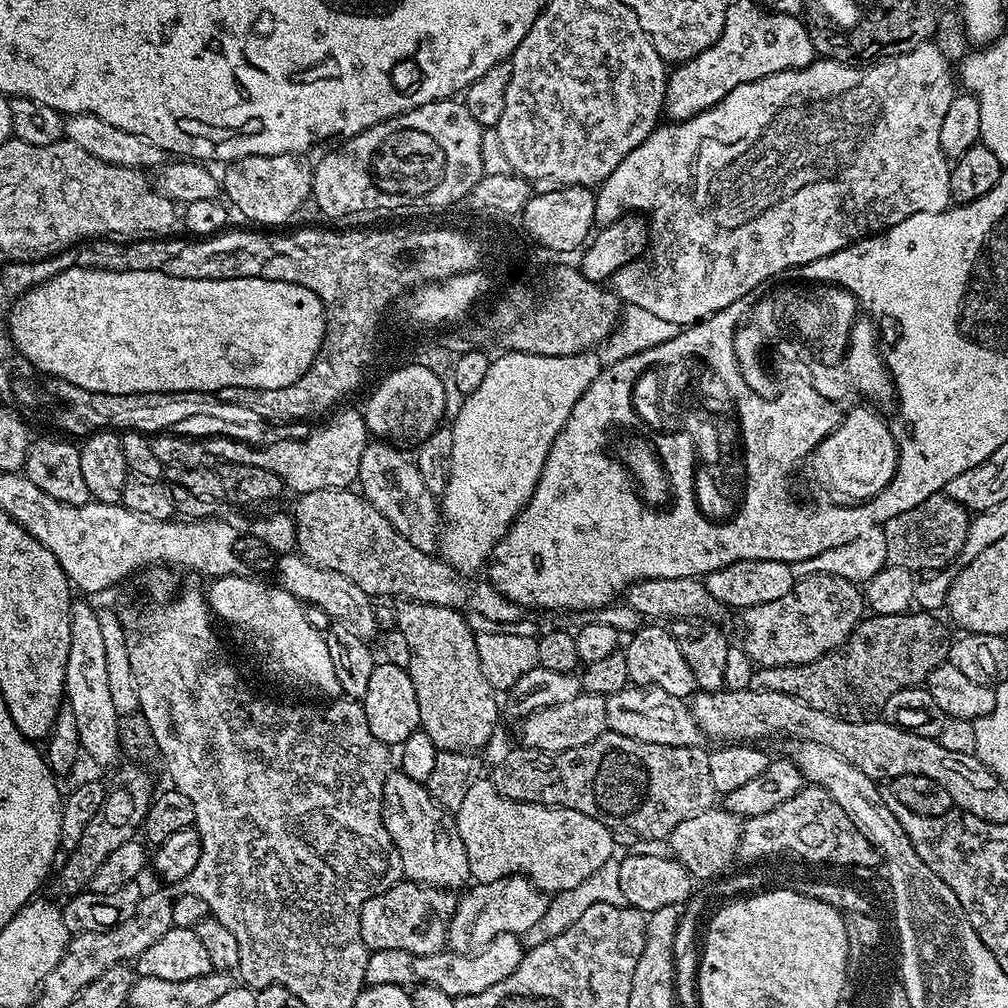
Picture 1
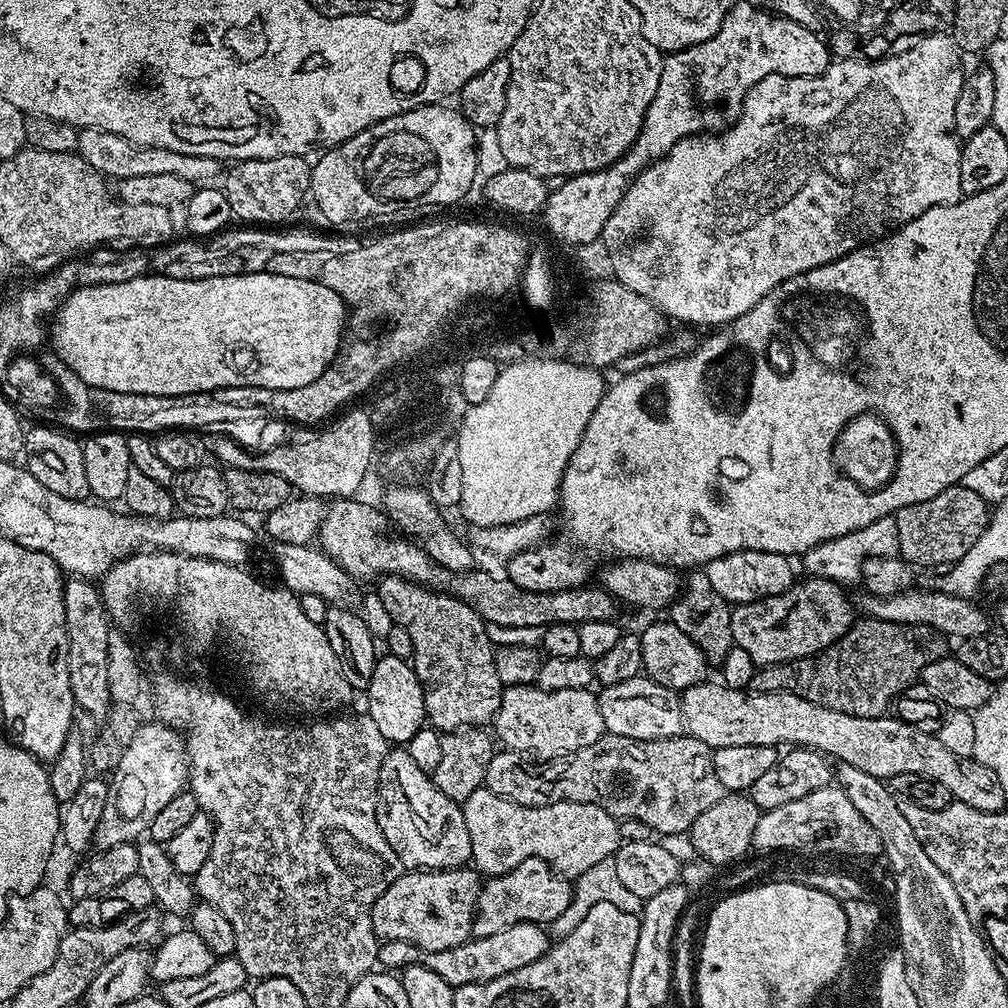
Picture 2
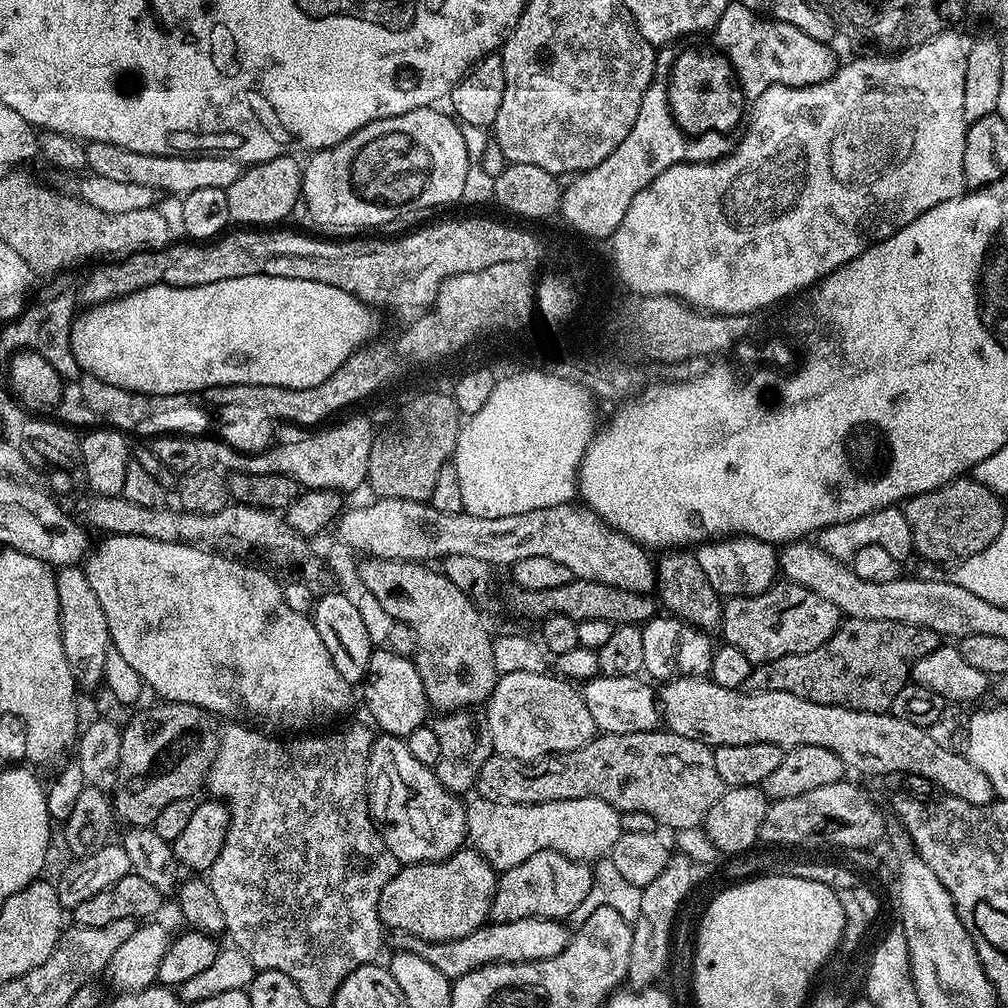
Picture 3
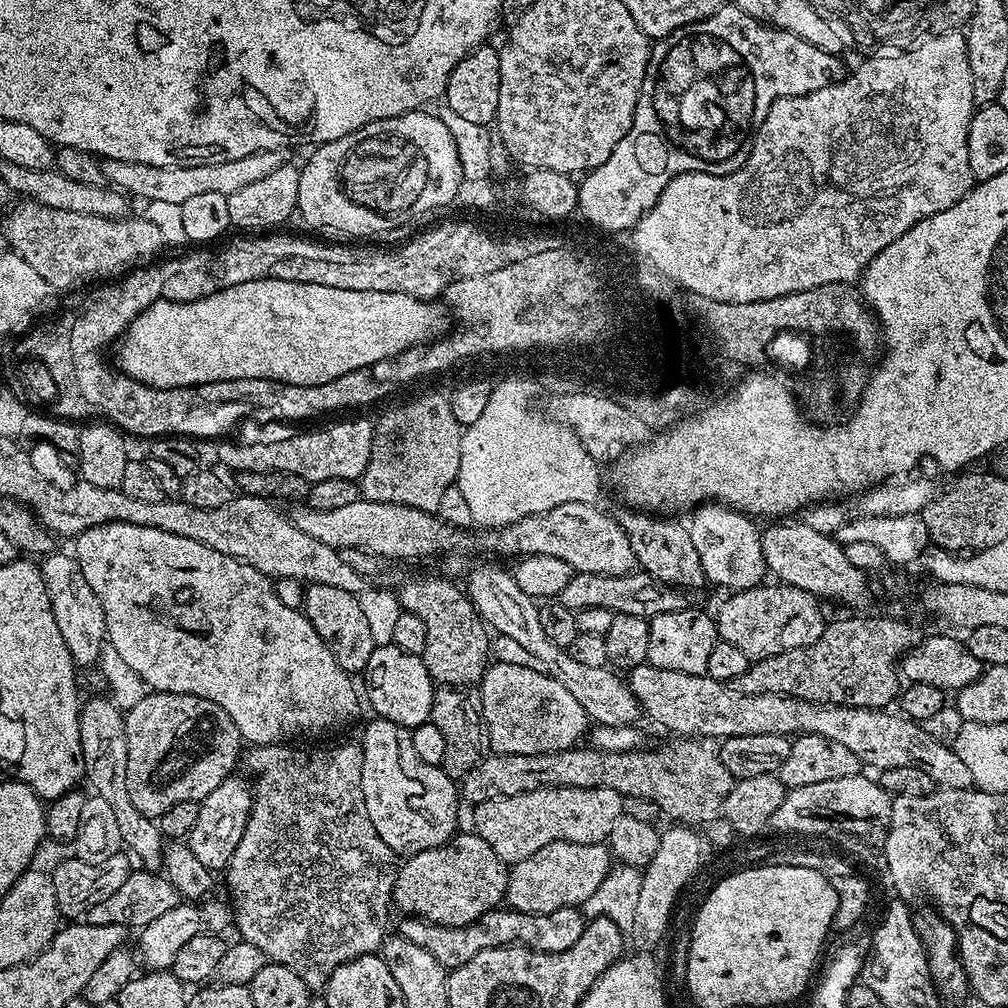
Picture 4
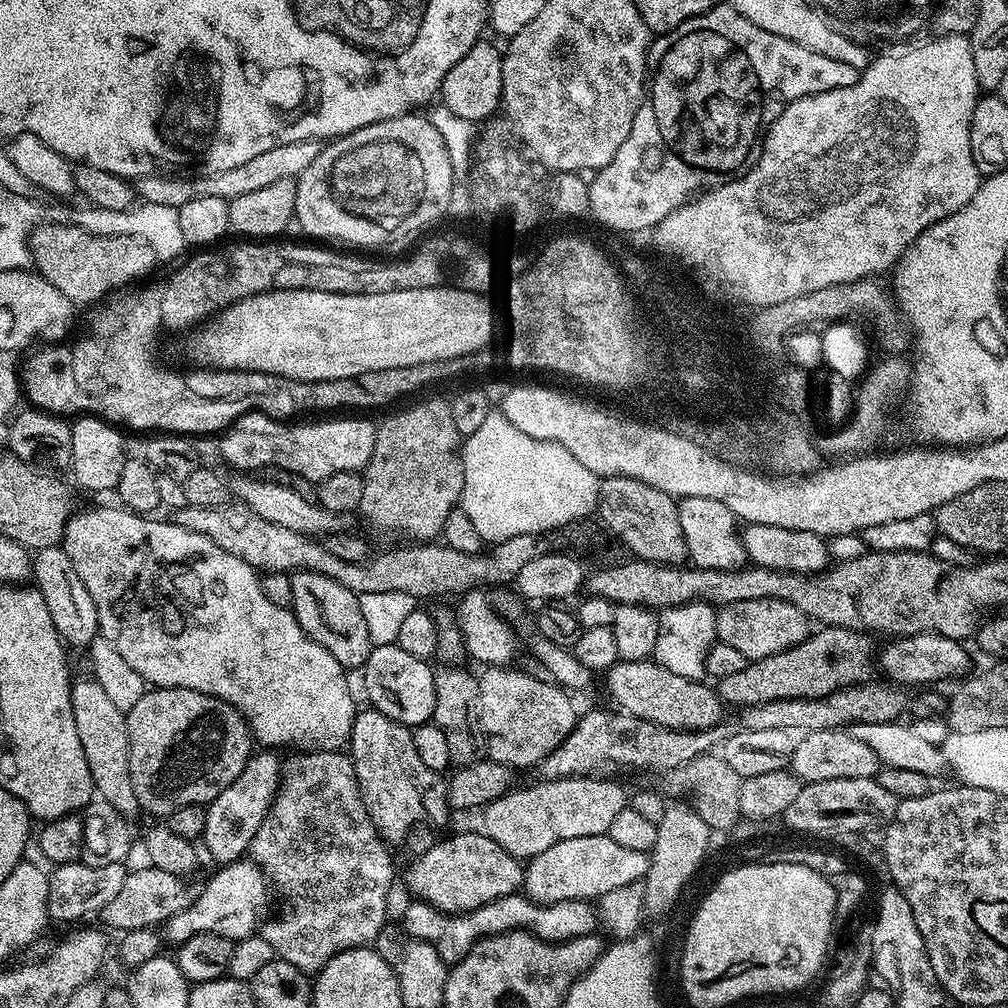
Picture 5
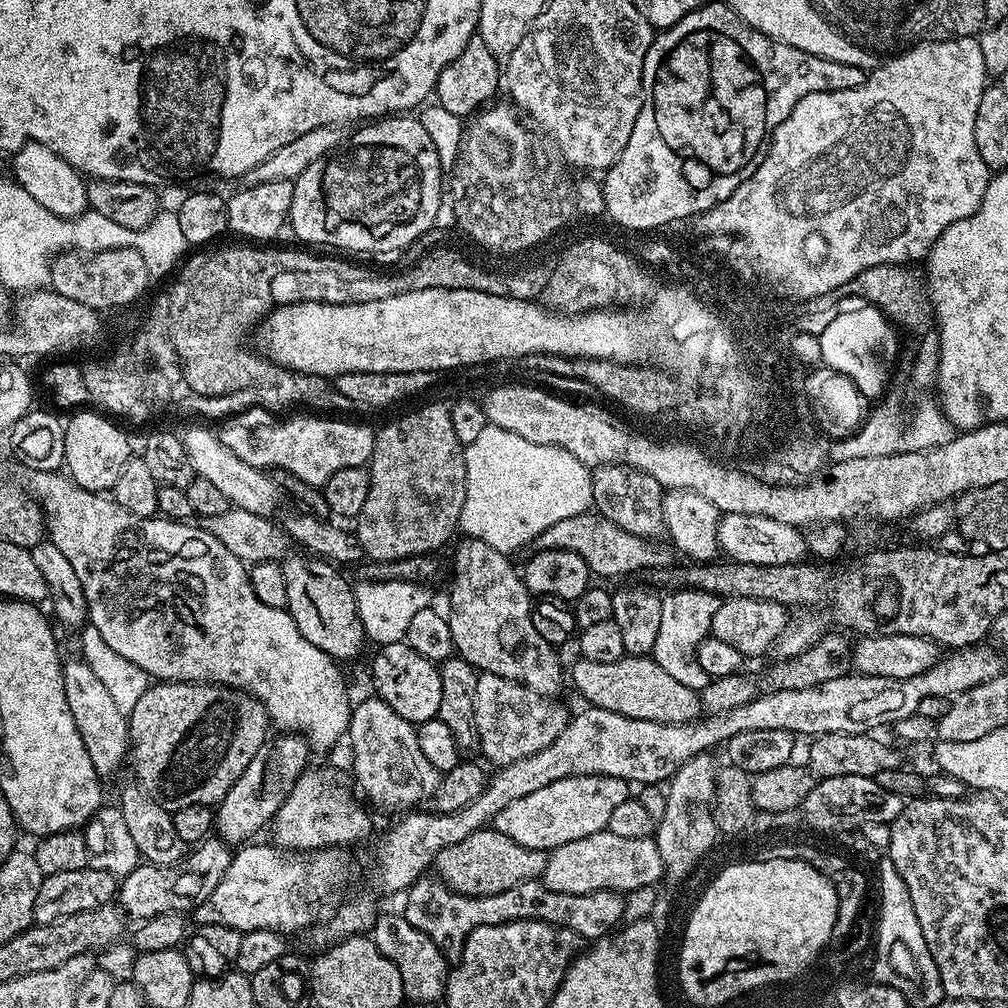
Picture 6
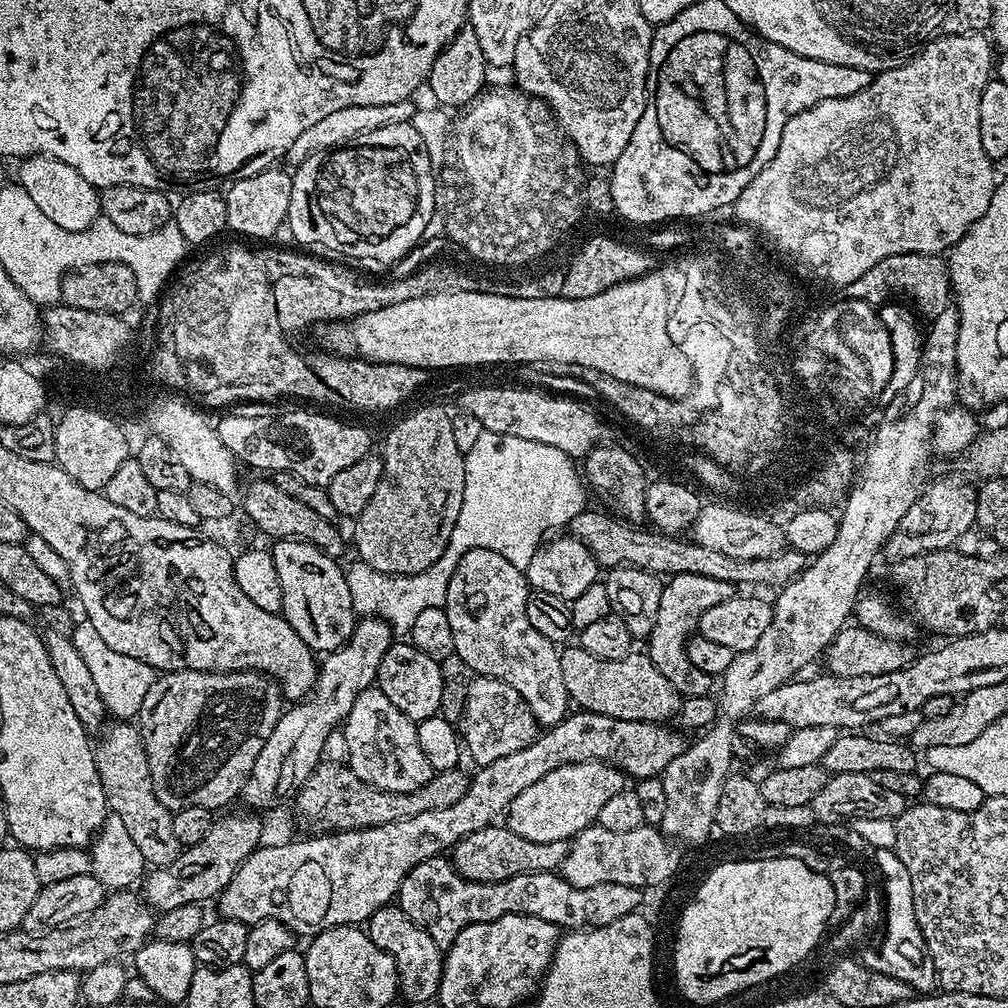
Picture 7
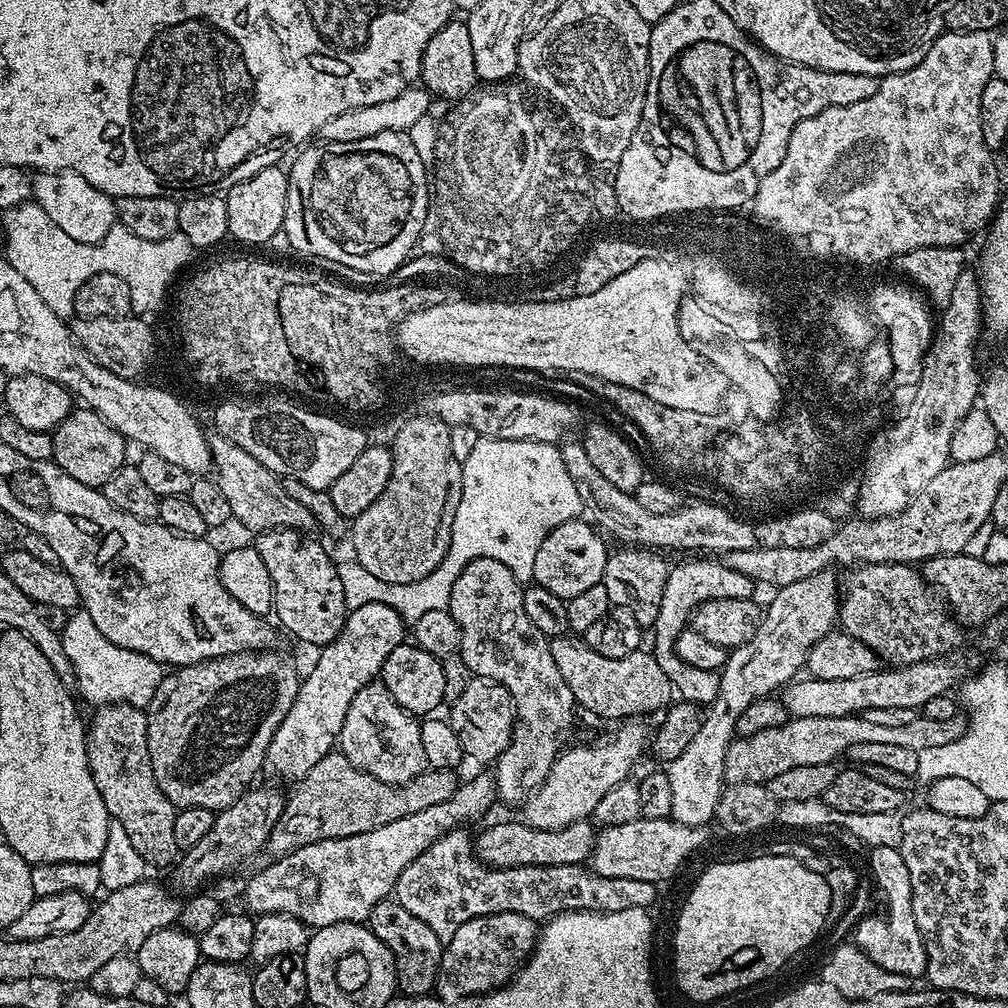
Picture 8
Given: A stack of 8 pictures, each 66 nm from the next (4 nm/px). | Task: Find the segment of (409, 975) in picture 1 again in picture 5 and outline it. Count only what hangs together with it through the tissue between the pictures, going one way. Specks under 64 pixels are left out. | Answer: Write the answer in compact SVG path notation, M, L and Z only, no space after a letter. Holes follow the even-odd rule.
M523 894L503 896L486 906L478 906L469 912L443 912L430 906L424 900L413 899L412 905L404 912L402 926L406 934L434 946L446 965L457 964L480 940L487 936L497 936L503 932L527 930L539 940L563 942L593 935L598 928L598 912L587 900L567 900L553 904L536 904Z

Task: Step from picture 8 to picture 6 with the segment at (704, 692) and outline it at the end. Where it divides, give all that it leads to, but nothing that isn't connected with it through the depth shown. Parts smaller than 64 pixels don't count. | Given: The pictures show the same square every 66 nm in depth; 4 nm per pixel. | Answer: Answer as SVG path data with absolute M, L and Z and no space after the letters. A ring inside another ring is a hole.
M681 588L672 590L662 599L662 619L658 625L658 638L654 641L652 659L677 680L682 686L700 693L708 684L709 677L702 666L698 666L698 646L710 635L714 614L718 611L721 597L710 594L701 588Z

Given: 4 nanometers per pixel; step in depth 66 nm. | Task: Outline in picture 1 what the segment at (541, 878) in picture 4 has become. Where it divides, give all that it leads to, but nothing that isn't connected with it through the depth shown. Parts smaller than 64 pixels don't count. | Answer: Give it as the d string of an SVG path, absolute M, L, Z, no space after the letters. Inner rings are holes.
M507 876L485 884L476 882L464 894L456 901L448 927L446 944L454 952L477 952L500 934L523 934L546 914L550 899L549 893L540 891L527 876Z

